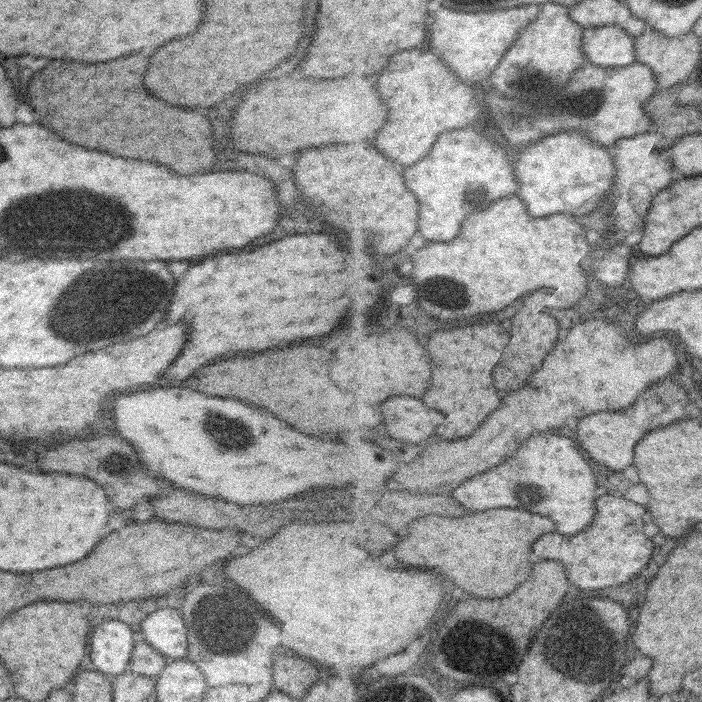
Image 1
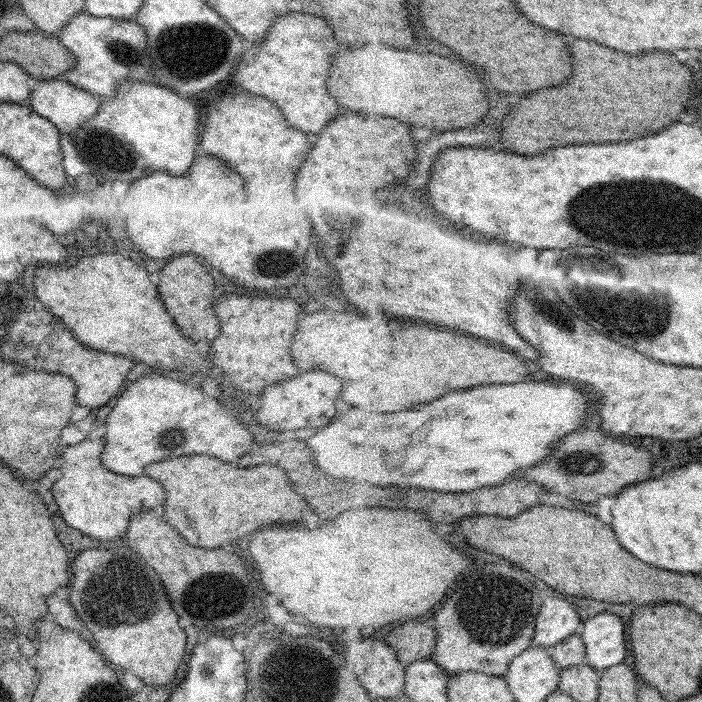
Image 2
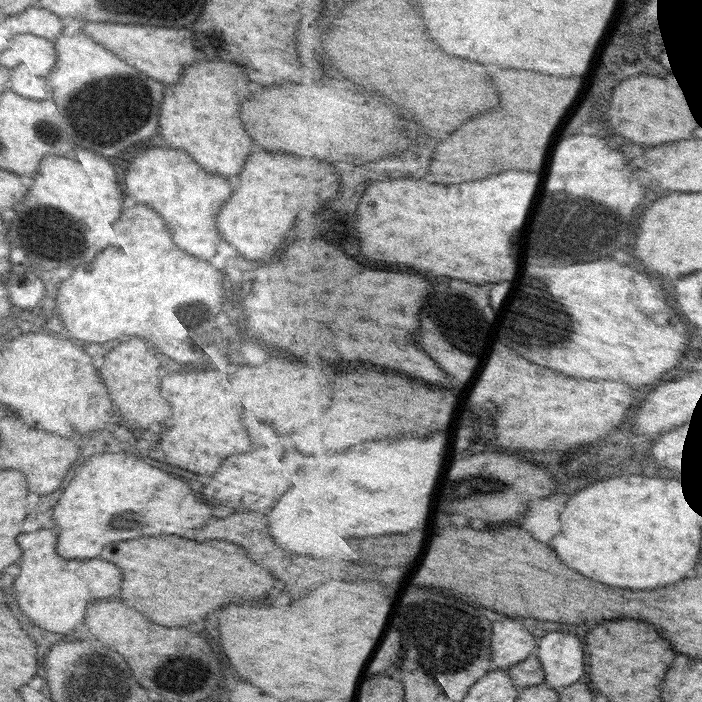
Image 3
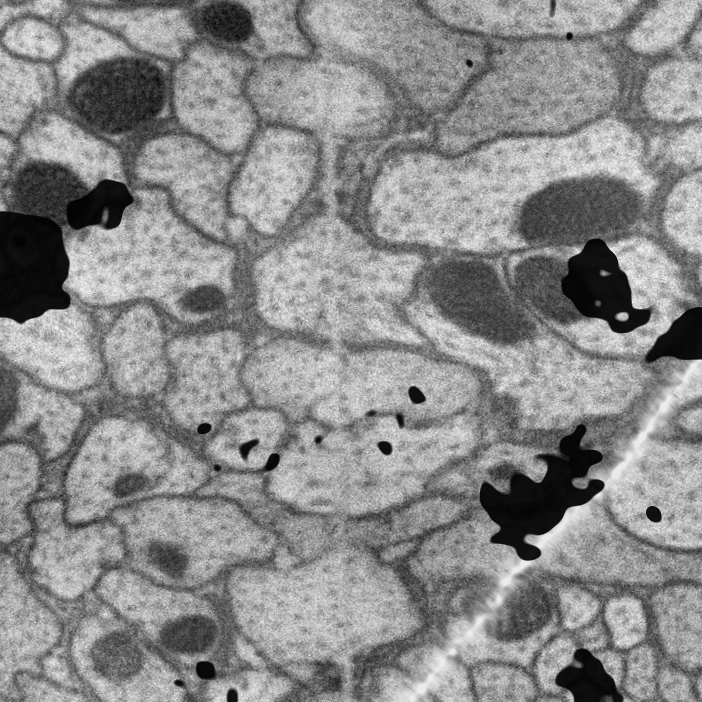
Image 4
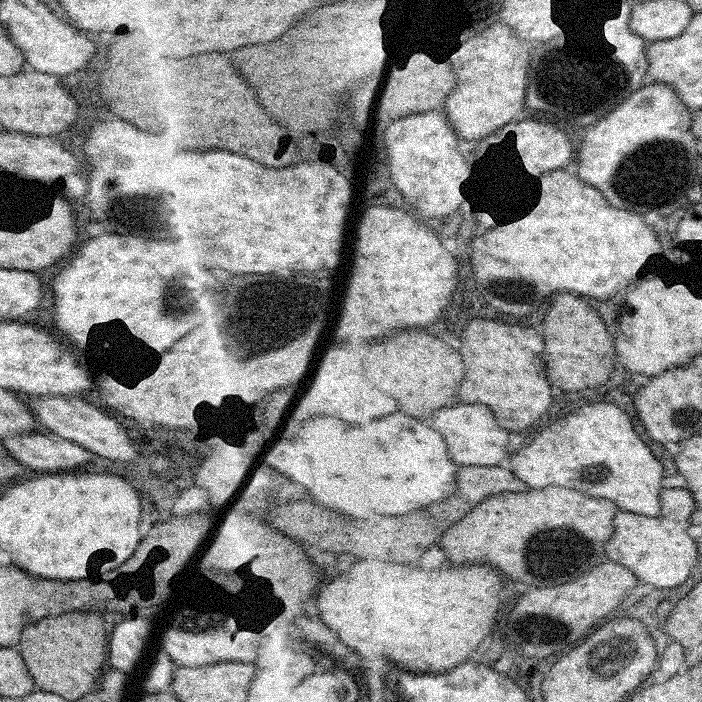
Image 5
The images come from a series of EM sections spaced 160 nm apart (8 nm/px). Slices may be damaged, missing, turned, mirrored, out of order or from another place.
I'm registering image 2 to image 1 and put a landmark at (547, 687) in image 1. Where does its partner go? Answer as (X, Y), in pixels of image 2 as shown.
(150, 631)

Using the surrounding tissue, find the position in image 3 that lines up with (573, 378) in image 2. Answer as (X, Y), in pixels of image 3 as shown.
(491, 396)

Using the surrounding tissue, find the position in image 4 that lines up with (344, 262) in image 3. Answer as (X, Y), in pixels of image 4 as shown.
(368, 239)

